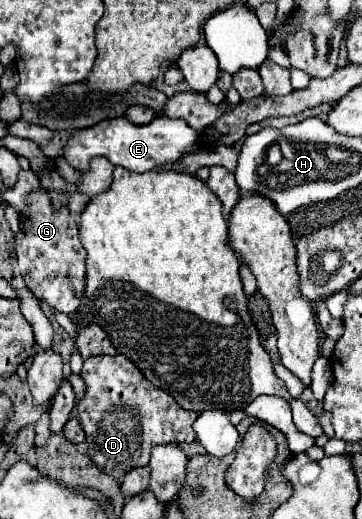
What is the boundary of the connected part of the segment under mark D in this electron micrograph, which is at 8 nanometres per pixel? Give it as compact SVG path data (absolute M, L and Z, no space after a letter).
M91 356L85 360L81 376L87 384L87 394L77 408L87 436L89 456L101 472L107 472L115 480L121 480L133 468L147 466L149 452L157 444L197 440L191 426L199 412L181 408L171 394L153 386L127 356Z

